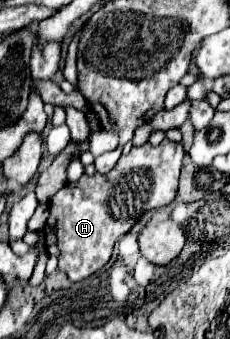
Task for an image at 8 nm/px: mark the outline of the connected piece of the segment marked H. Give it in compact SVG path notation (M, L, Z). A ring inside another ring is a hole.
M167 138L159 146L151 146L149 142L145 142L143 146L133 146L127 156L121 156L109 174L95 174L95 176L83 174L79 182L67 182L65 188L61 188L49 200L49 220L45 226L47 250L49 254L59 256L59 268L67 272L69 280L79 282L103 268L109 262L113 246L119 236L129 232L131 226L147 210L163 208L175 200L183 156L185 156L183 142L171 142Z

